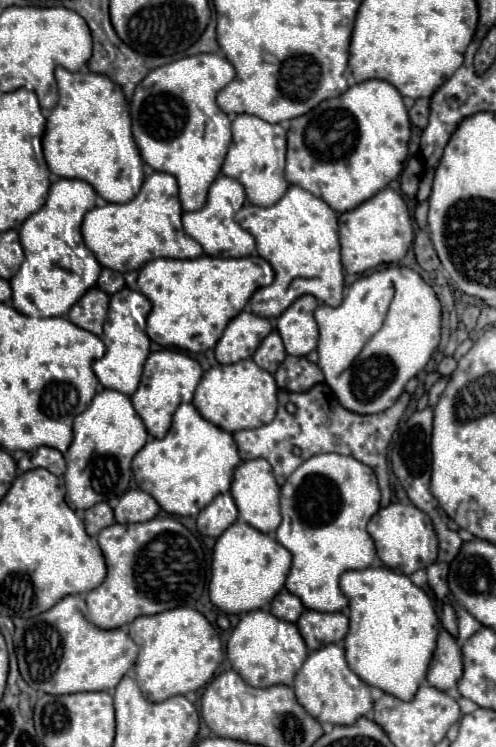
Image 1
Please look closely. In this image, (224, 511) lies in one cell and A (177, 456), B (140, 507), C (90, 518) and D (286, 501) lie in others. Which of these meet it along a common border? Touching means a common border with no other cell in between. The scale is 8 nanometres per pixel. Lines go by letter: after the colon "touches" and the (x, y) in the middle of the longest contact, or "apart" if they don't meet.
A: touches (209, 502)
B: apart
C: apart
D: apart

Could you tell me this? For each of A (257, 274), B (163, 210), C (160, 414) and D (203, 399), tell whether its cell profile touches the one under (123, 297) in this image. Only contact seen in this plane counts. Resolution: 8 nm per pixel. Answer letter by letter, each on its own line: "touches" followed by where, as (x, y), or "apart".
A: touches (147, 314)
B: apart
C: touches (142, 373)
D: apart

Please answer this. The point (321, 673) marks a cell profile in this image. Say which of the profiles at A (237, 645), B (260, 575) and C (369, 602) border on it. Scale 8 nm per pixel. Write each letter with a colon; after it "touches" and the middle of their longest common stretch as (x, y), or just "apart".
A: touches (299, 668)
B: apart
C: touches (352, 668)

